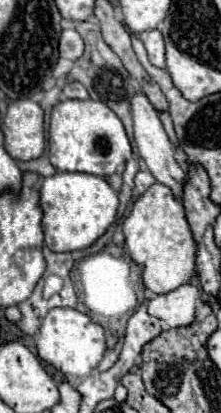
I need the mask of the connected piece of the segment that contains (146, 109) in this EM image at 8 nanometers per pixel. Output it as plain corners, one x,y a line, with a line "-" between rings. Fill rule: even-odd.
136,92
130,98
130,108
132,108
132,118
134,118
134,140
138,144
138,152
144,158
148,170
152,172
152,176
158,182
162,182
168,188
172,188
172,192
174,192
176,198
182,198
182,178
184,178
184,170
174,160
172,142
170,142
168,134
164,132
164,126
162,126
160,118
158,118
156,108
150,104
150,100
146,98
146,94
142,94
142,92

